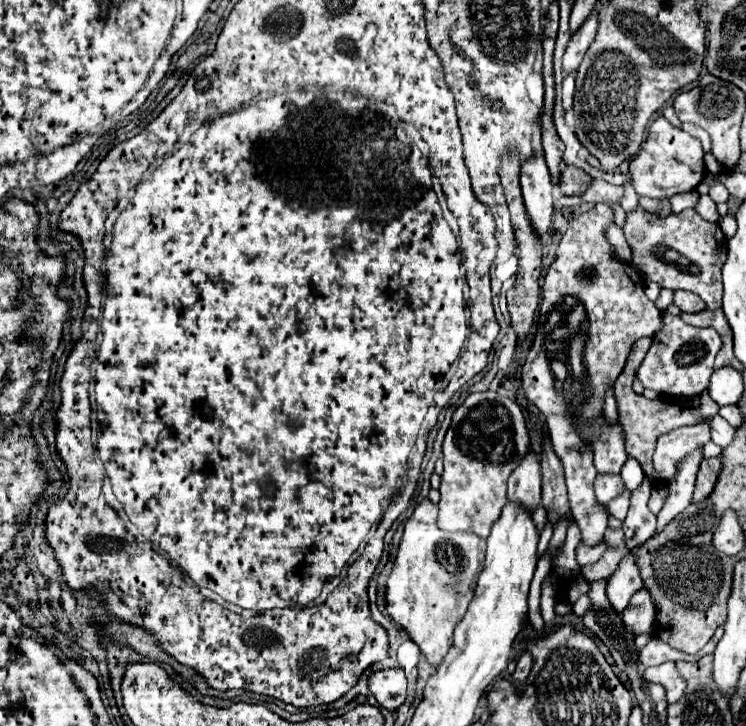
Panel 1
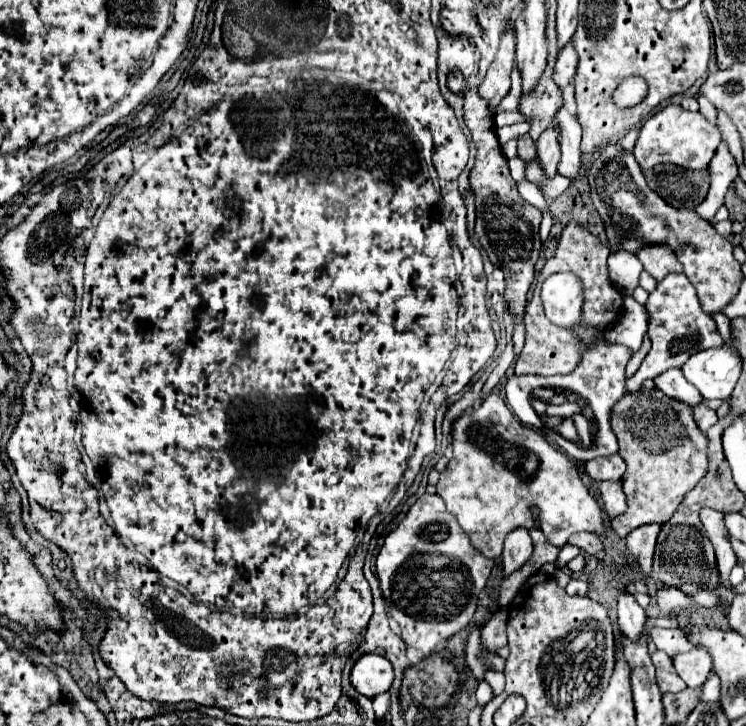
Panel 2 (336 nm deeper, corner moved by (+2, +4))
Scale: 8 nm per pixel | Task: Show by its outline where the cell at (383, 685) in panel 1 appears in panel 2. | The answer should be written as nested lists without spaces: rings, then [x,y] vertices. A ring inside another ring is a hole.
[[[362,655],[350,673],[354,689],[366,697],[376,697],[392,687],[394,669],[392,663],[382,655]]]

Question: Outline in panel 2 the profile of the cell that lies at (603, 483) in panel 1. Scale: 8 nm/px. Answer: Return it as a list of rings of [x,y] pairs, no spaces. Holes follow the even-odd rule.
[[[618,453],[610,457],[598,457],[586,463],[586,473],[596,481],[620,481],[624,471],[626,463]]]

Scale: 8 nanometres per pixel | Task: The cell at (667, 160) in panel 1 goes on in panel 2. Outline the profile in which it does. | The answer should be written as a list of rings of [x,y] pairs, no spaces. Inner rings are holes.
[[[670,103],[664,109],[660,109],[658,113],[654,113],[642,125],[636,147],[634,147],[634,157],[642,171],[646,171],[658,163],[672,163],[672,165],[678,165],[684,169],[700,171],[700,169],[708,167],[720,139],[722,139],[720,131],[714,125],[710,125],[700,111],[692,113],[692,111],[682,109],[680,105]]]

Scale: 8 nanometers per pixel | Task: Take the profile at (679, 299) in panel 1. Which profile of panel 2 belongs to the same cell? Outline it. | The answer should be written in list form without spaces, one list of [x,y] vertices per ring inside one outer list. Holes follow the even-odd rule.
[[[660,245],[654,249],[642,249],[642,253],[638,253],[636,257],[642,261],[644,269],[656,281],[662,281],[668,273],[680,273],[682,271],[682,265],[674,257],[674,253],[670,253],[670,249],[666,249],[666,245]]]

